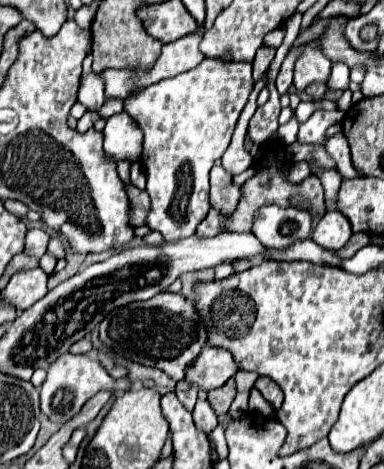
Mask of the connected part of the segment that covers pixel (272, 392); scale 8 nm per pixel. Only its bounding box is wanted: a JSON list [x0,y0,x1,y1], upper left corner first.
[255,377,283,409]

